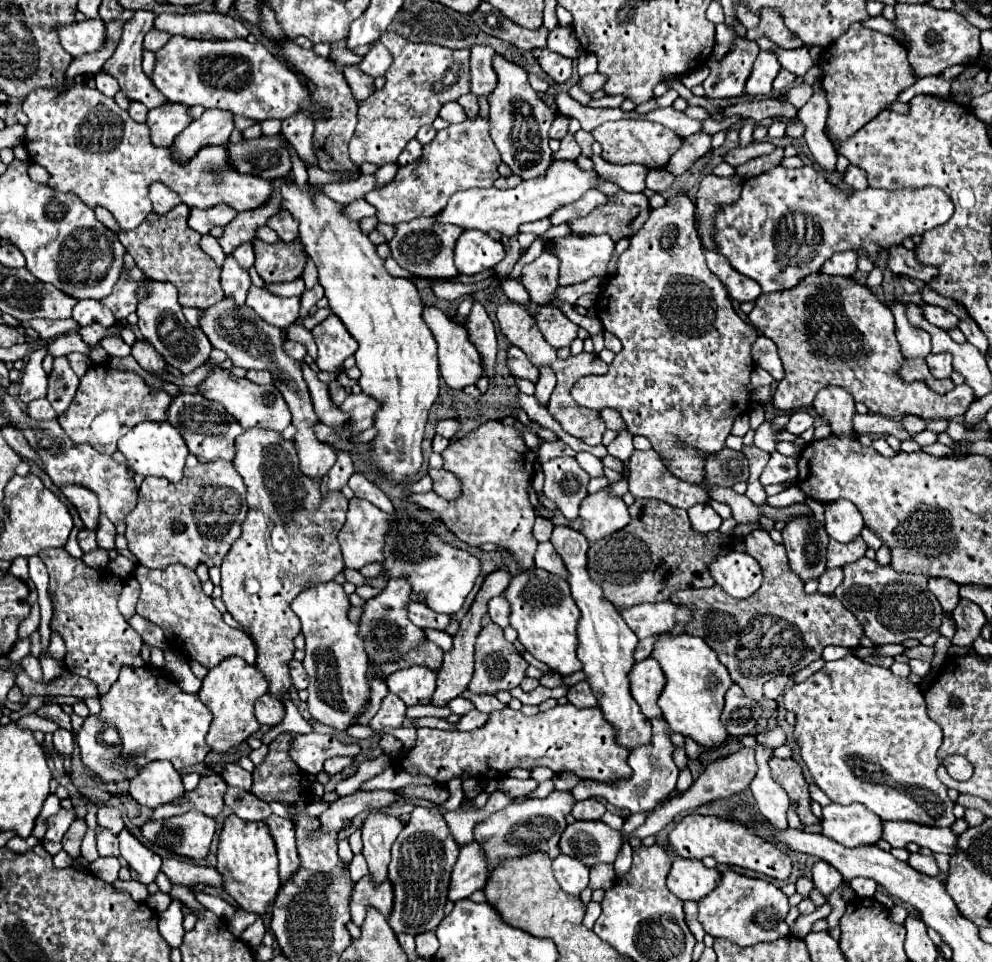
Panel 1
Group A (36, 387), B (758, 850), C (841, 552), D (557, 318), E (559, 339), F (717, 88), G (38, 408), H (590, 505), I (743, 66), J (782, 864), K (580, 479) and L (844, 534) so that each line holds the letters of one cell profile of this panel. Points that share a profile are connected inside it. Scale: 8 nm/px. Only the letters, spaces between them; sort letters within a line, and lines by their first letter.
A
B J
C
D E
F I
G
H
K
L

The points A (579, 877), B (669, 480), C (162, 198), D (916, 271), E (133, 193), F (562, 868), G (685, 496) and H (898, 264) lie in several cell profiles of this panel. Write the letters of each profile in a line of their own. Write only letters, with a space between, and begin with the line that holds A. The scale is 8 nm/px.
A F
B G
C
D H
E

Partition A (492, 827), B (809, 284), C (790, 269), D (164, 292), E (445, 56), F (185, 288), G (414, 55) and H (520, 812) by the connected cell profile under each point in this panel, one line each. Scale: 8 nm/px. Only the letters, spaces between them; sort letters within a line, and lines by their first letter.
A H
B
C
D
E G
F

